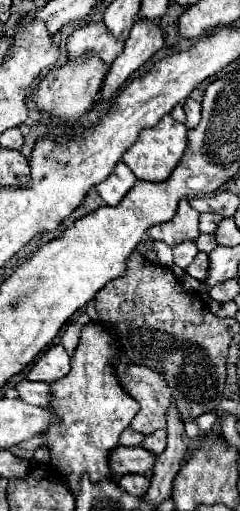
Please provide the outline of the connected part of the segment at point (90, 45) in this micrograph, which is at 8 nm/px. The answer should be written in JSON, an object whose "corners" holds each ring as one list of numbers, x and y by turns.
{"corners":[[95,21,85,25,83,29,75,29,67,39,67,51,69,59,77,59,87,53,97,53,107,65,113,63,113,59,121,53,123,41,117,41,109,29,105,29,105,21]]}

